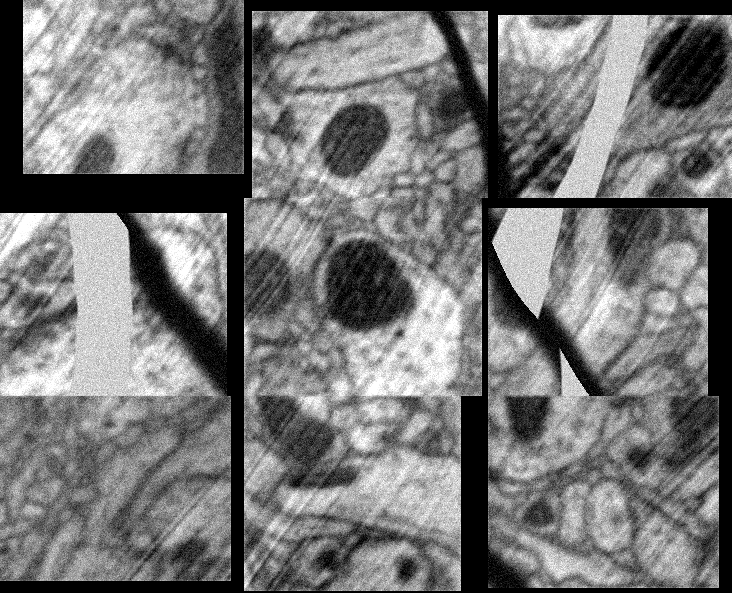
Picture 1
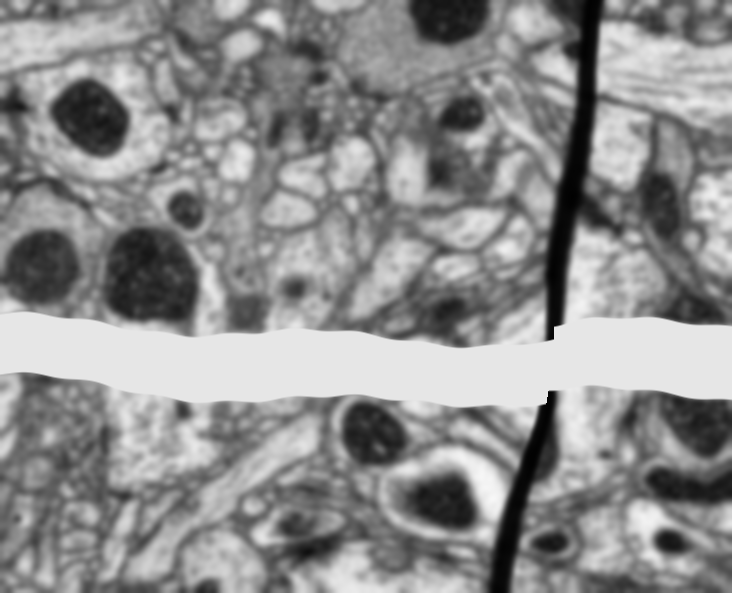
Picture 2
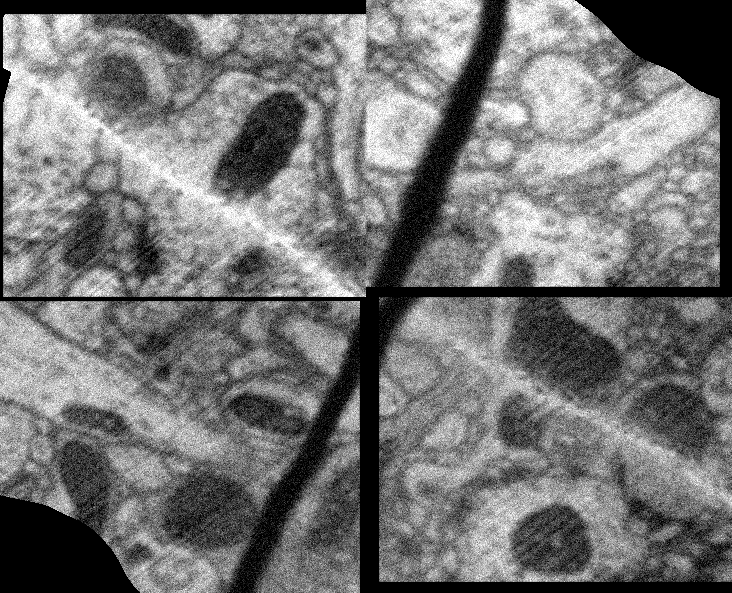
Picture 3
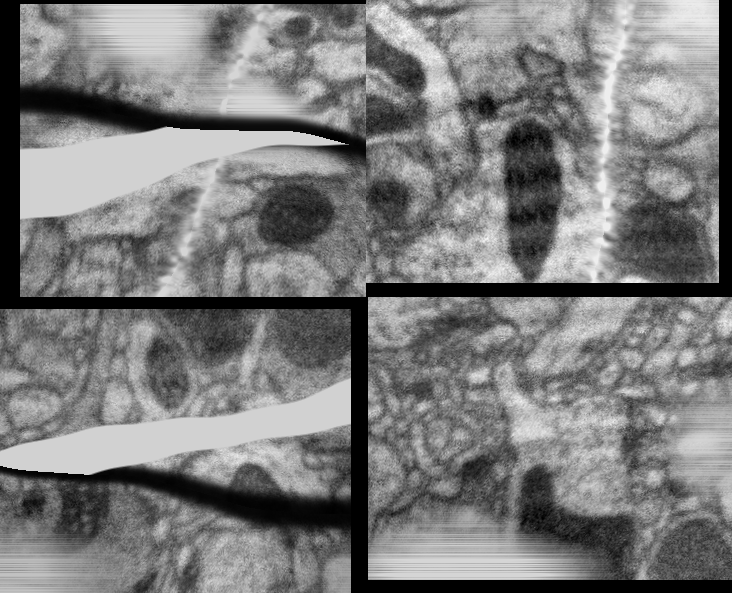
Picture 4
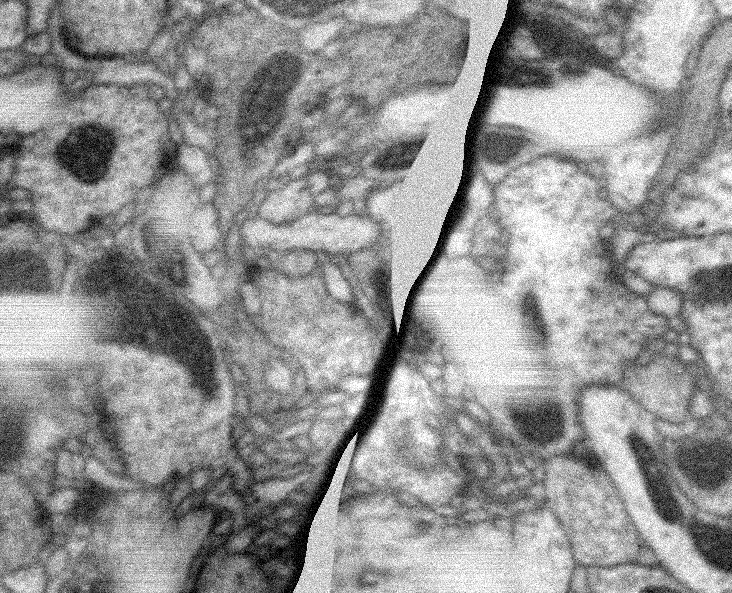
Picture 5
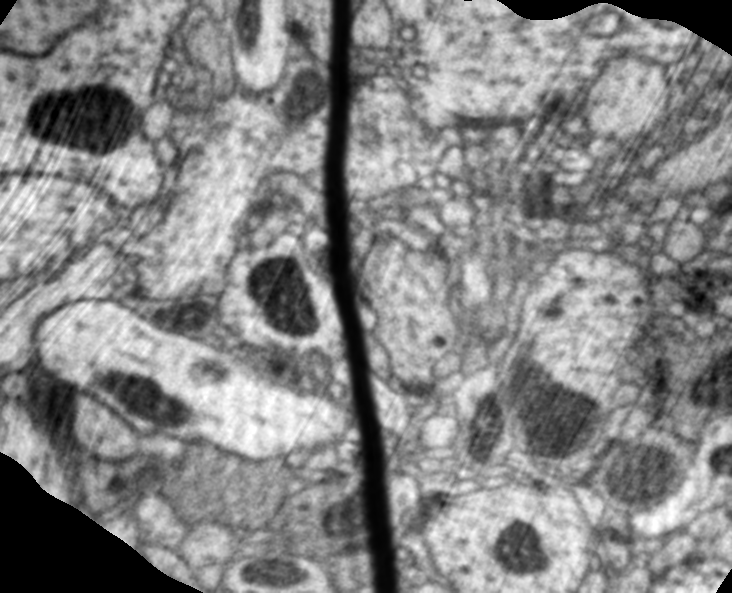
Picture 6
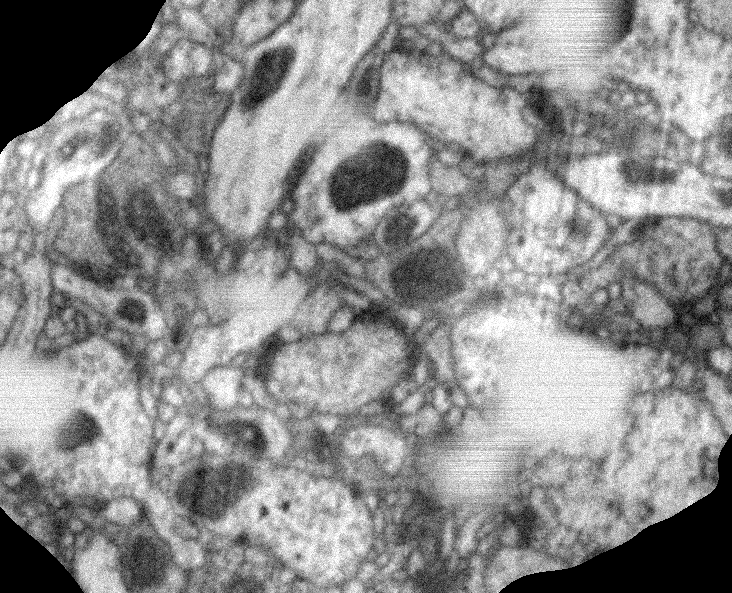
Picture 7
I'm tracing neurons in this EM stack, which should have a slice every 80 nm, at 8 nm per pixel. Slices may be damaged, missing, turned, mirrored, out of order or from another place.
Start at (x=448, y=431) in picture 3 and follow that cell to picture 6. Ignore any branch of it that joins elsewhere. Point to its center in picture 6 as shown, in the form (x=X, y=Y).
(x=437, y=430)

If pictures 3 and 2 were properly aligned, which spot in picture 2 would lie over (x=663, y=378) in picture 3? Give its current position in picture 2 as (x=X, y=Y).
(x=63, y=308)

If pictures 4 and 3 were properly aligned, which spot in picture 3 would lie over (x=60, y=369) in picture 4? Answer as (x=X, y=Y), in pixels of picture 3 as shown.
(x=417, y=369)

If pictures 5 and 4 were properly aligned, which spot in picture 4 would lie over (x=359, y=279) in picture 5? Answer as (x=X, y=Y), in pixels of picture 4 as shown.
(x=363, y=8)

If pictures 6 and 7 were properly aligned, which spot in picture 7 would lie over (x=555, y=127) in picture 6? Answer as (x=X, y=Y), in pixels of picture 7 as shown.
(x=500, y=520)

